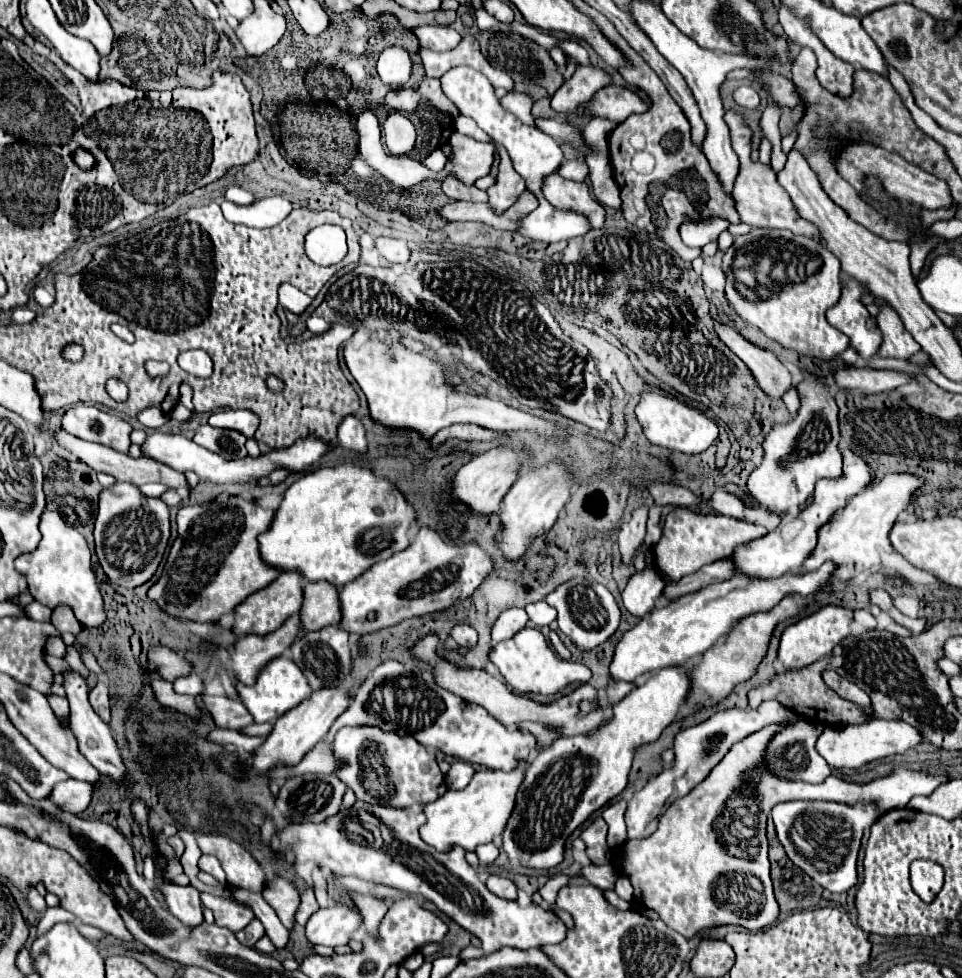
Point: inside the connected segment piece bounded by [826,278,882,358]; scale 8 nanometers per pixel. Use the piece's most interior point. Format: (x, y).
(850, 316)

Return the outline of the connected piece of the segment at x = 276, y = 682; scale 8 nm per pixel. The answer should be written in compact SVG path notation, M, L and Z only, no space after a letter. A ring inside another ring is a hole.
M280 656L280 658L270 660L270 662L260 670L260 674L256 676L256 682L254 682L252 686L242 684L240 680L236 680L234 686L236 686L238 694L240 694L242 704L244 704L246 710L252 714L252 718L254 718L256 724L276 720L276 718L282 716L284 712L288 712L292 706L298 706L302 700L306 700L306 698L310 696L310 692L312 692L312 688L310 688L308 682L306 682L306 676L304 676L302 670L294 664L294 660L288 658L288 656Z

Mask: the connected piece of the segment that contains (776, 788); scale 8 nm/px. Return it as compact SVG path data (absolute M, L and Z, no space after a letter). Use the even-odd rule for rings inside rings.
M794 720L770 724L734 744L700 786L670 804L670 808L660 816L658 830L650 838L624 842L612 858L616 870L632 882L636 898L640 892L642 904L656 910L660 918L684 938L692 938L696 932L716 924L740 924L746 930L762 930L778 918L778 902L770 880L766 818L776 804L786 800L824 800L822 784L788 782L786 778L770 774L766 764L762 764L762 754L766 752L770 738L788 724L794 724Z

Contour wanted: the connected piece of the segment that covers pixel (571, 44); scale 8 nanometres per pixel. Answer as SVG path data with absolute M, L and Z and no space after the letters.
M562 40L560 46L562 46L562 50L564 50L568 56L574 56L576 60L580 60L580 64L590 64L588 50L586 50L578 40Z

